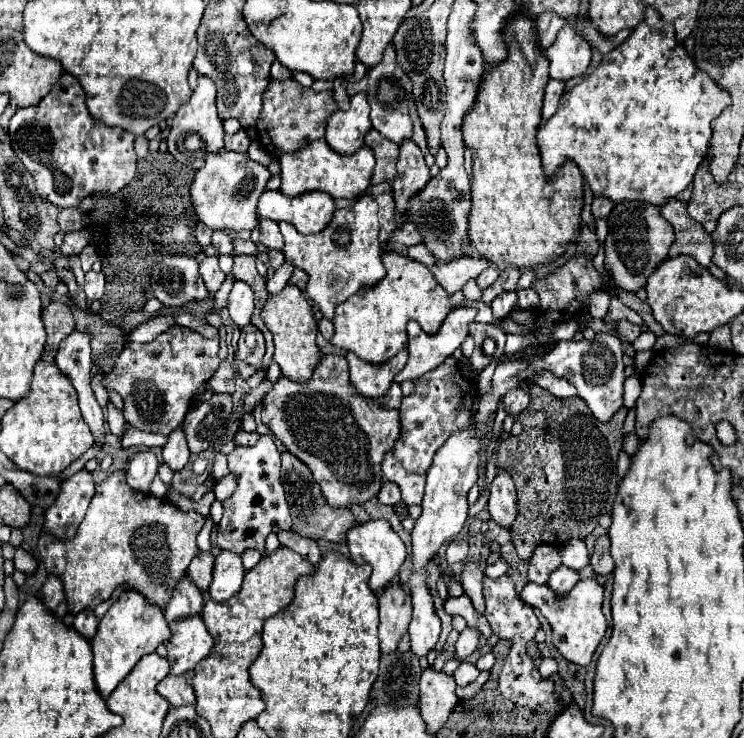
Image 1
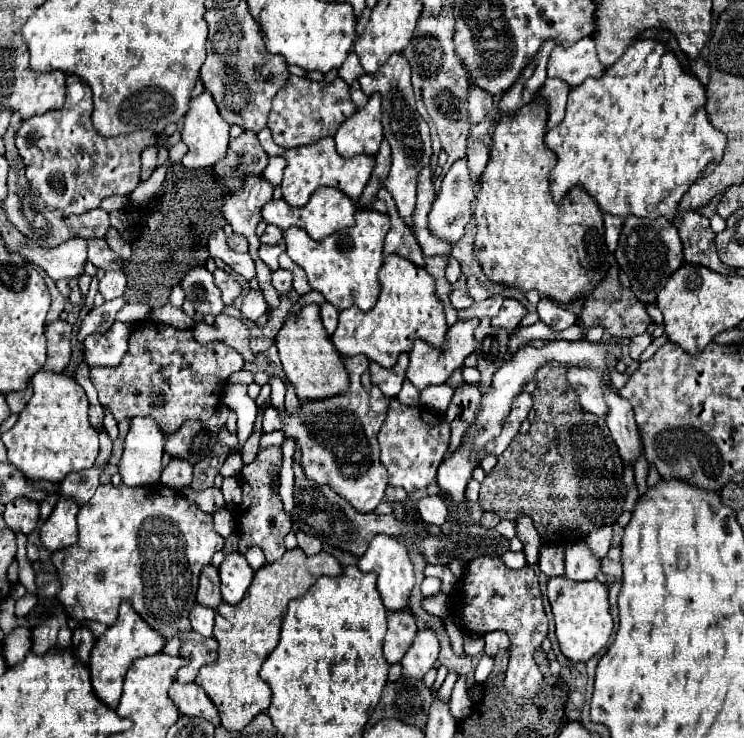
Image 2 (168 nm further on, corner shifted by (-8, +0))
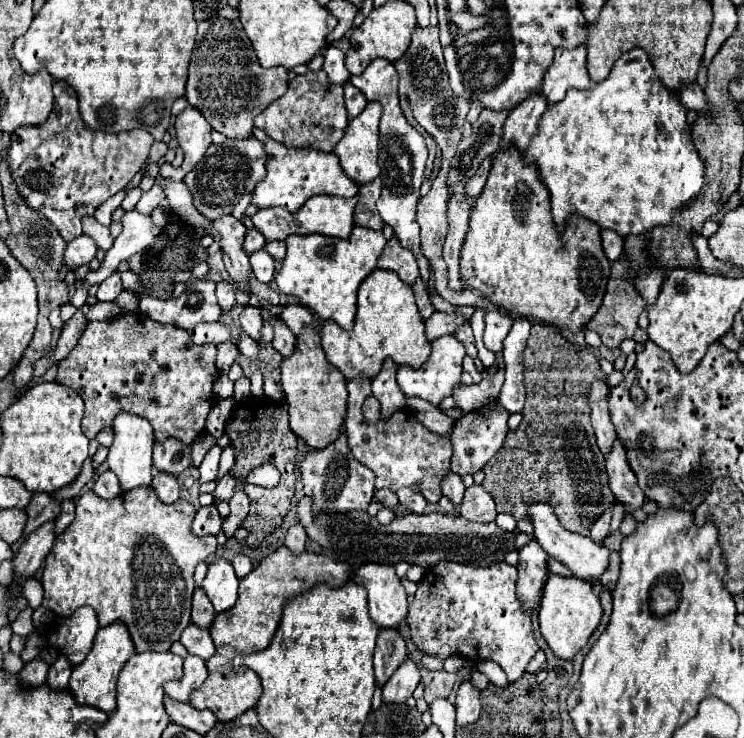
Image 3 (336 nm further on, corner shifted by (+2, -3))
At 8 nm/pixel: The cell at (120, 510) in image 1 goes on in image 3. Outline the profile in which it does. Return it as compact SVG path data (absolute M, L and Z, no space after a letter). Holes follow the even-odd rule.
M140 486L136 490L122 492L120 496L112 498L112 500L102 500L92 490L82 494L78 498L78 502L76 502L76 518L74 518L74 522L56 538L56 546L52 546L52 554L48 554L48 558L46 558L46 566L44 566L44 574L42 574L42 586L44 586L44 602L42 602L42 606L52 610L52 612L56 612L58 616L70 616L80 606L92 606L96 610L96 614L98 614L100 626L108 626L108 624L112 624L116 620L126 624L126 628L128 628L128 632L132 636L136 652L148 652L148 650L166 652L166 650L170 650L170 646L180 640L182 630L190 624L190 602L192 602L192 594L194 594L194 568L196 568L198 562L204 562L210 554L214 554L216 546L218 546L214 536L194 536L192 534L190 526L192 526L194 514L196 514L194 506L190 502L186 502L186 500L178 500L176 504L160 502L156 492L152 490L152 486Z

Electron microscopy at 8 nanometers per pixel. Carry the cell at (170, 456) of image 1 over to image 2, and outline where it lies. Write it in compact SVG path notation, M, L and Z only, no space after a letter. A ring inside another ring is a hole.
M170 459L166 469L162 471L162 485L172 489L190 487L192 483L192 463L186 463L186 459Z

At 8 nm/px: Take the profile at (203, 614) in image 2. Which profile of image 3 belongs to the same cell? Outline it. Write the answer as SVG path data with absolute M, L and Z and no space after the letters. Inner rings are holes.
M190 624L190 626L184 630L184 634L180 636L180 642L184 644L184 648L186 648L190 654L202 658L204 662L214 654L214 642L212 642L212 638L210 638L210 632L208 632L208 630L202 630L202 628L194 626L194 624Z

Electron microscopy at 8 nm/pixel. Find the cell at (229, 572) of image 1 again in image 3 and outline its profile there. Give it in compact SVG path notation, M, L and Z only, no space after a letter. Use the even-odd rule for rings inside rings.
M216 560L208 566L202 582L206 596L210 598L216 612L230 610L238 600L238 578L228 560Z

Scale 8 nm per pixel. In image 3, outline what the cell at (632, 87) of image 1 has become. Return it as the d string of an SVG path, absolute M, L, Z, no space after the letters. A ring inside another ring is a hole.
M642 48L626 52L604 82L588 90L568 90L562 102L548 106L540 118L536 138L528 144L524 162L536 164L538 176L550 192L558 232L564 232L566 220L578 214L620 236L644 234L656 226L672 224L672 212L690 202L704 184L704 162L692 144L686 108L656 76Z

